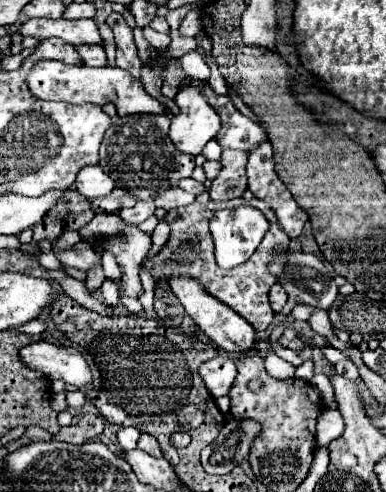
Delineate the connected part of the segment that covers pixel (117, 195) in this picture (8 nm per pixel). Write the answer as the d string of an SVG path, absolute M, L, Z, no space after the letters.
M113 189L111 195L97 197L91 201L91 207L95 207L95 213L117 213L133 205L135 205L135 197L123 189Z

